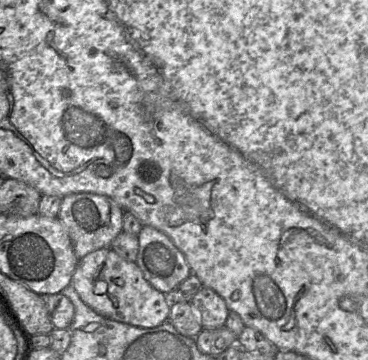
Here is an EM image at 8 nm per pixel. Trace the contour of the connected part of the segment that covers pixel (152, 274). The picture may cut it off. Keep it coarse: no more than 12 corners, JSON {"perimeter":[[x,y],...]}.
{"perimeter":[[143,225],[136,263],[163,294],[192,274],[162,231]]}

